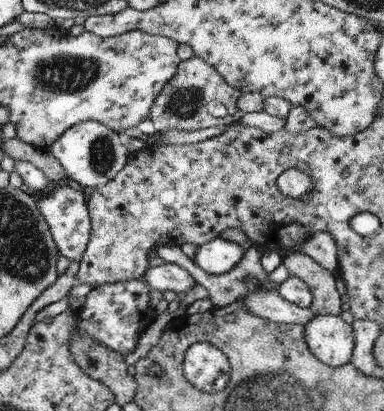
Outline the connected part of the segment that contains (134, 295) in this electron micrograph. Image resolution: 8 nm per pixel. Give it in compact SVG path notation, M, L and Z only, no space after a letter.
M141 280L94 286L85 297L85 305L76 313L75 326L93 340L124 356L137 345L143 319L147 319L147 283Z

